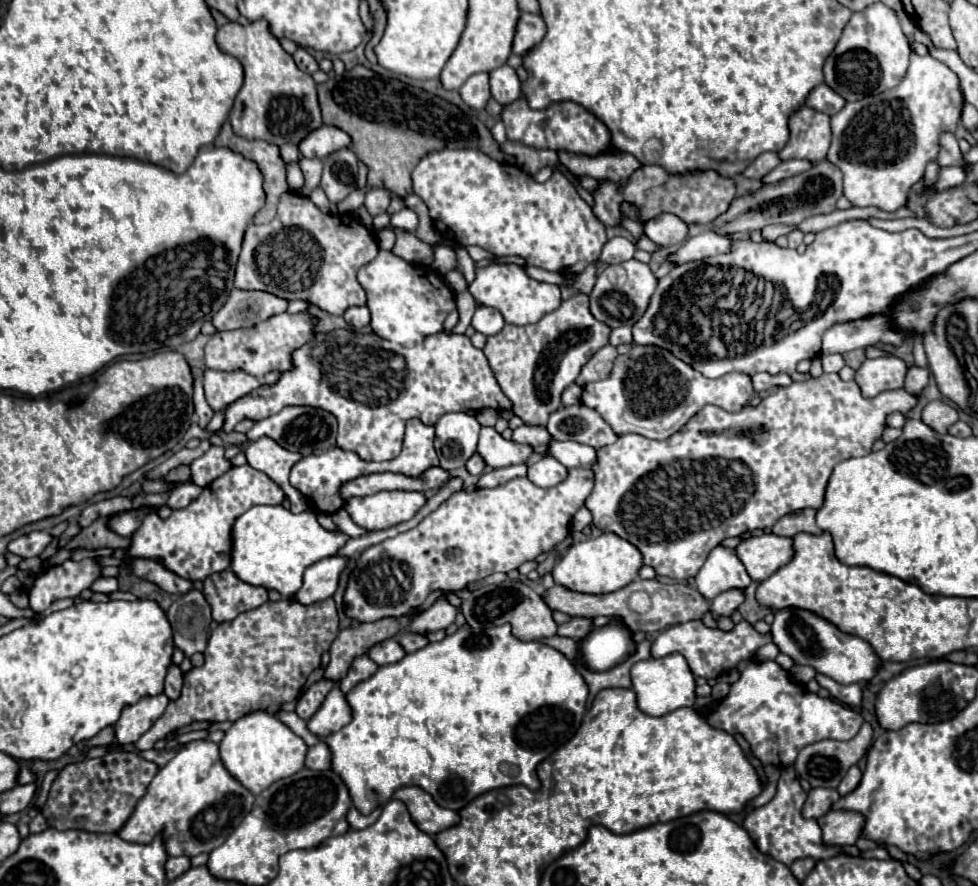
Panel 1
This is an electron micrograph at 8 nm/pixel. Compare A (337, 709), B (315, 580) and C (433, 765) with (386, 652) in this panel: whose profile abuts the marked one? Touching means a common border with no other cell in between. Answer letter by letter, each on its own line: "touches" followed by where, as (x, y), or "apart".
A: apart
B: apart
C: touches (393, 661)

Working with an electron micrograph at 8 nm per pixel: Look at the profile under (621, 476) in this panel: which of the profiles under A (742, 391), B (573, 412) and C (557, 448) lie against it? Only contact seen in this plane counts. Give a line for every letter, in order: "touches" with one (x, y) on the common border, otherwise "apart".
A: touches (685, 423)
B: touches (609, 444)
C: touches (594, 459)

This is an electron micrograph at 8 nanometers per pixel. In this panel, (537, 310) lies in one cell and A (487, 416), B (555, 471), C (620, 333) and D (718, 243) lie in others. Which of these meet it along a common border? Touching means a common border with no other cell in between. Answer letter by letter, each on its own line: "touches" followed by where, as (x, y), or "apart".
A: apart
B: apart
C: apart
D: apart

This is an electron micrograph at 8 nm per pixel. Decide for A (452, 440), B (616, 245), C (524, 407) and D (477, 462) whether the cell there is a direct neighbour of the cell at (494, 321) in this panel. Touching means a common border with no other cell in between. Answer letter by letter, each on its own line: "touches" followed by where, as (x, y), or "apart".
A: apart
B: apart
C: touches (498, 332)
D: apart

